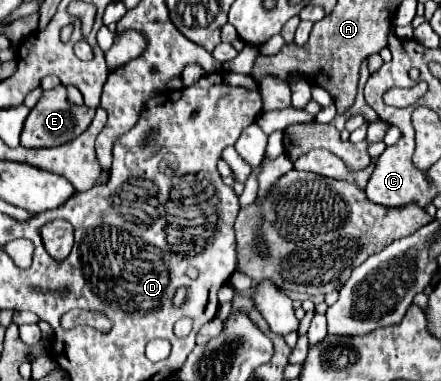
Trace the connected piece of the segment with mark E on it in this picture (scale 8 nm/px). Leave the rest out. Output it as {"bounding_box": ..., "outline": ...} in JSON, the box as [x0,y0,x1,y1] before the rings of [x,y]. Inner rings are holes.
{"bounding_box":[20,85,94,149],"outline":[[[58,85],[50,91],[44,91],[40,97],[40,103],[36,103],[36,107],[32,107],[30,115],[24,121],[20,145],[36,149],[36,147],[56,147],[56,145],[68,143],[86,131],[86,127],[92,123],[92,117],[94,117],[94,109],[88,109],[86,105],[82,105],[82,107],[70,105],[66,99],[66,87]]]}

